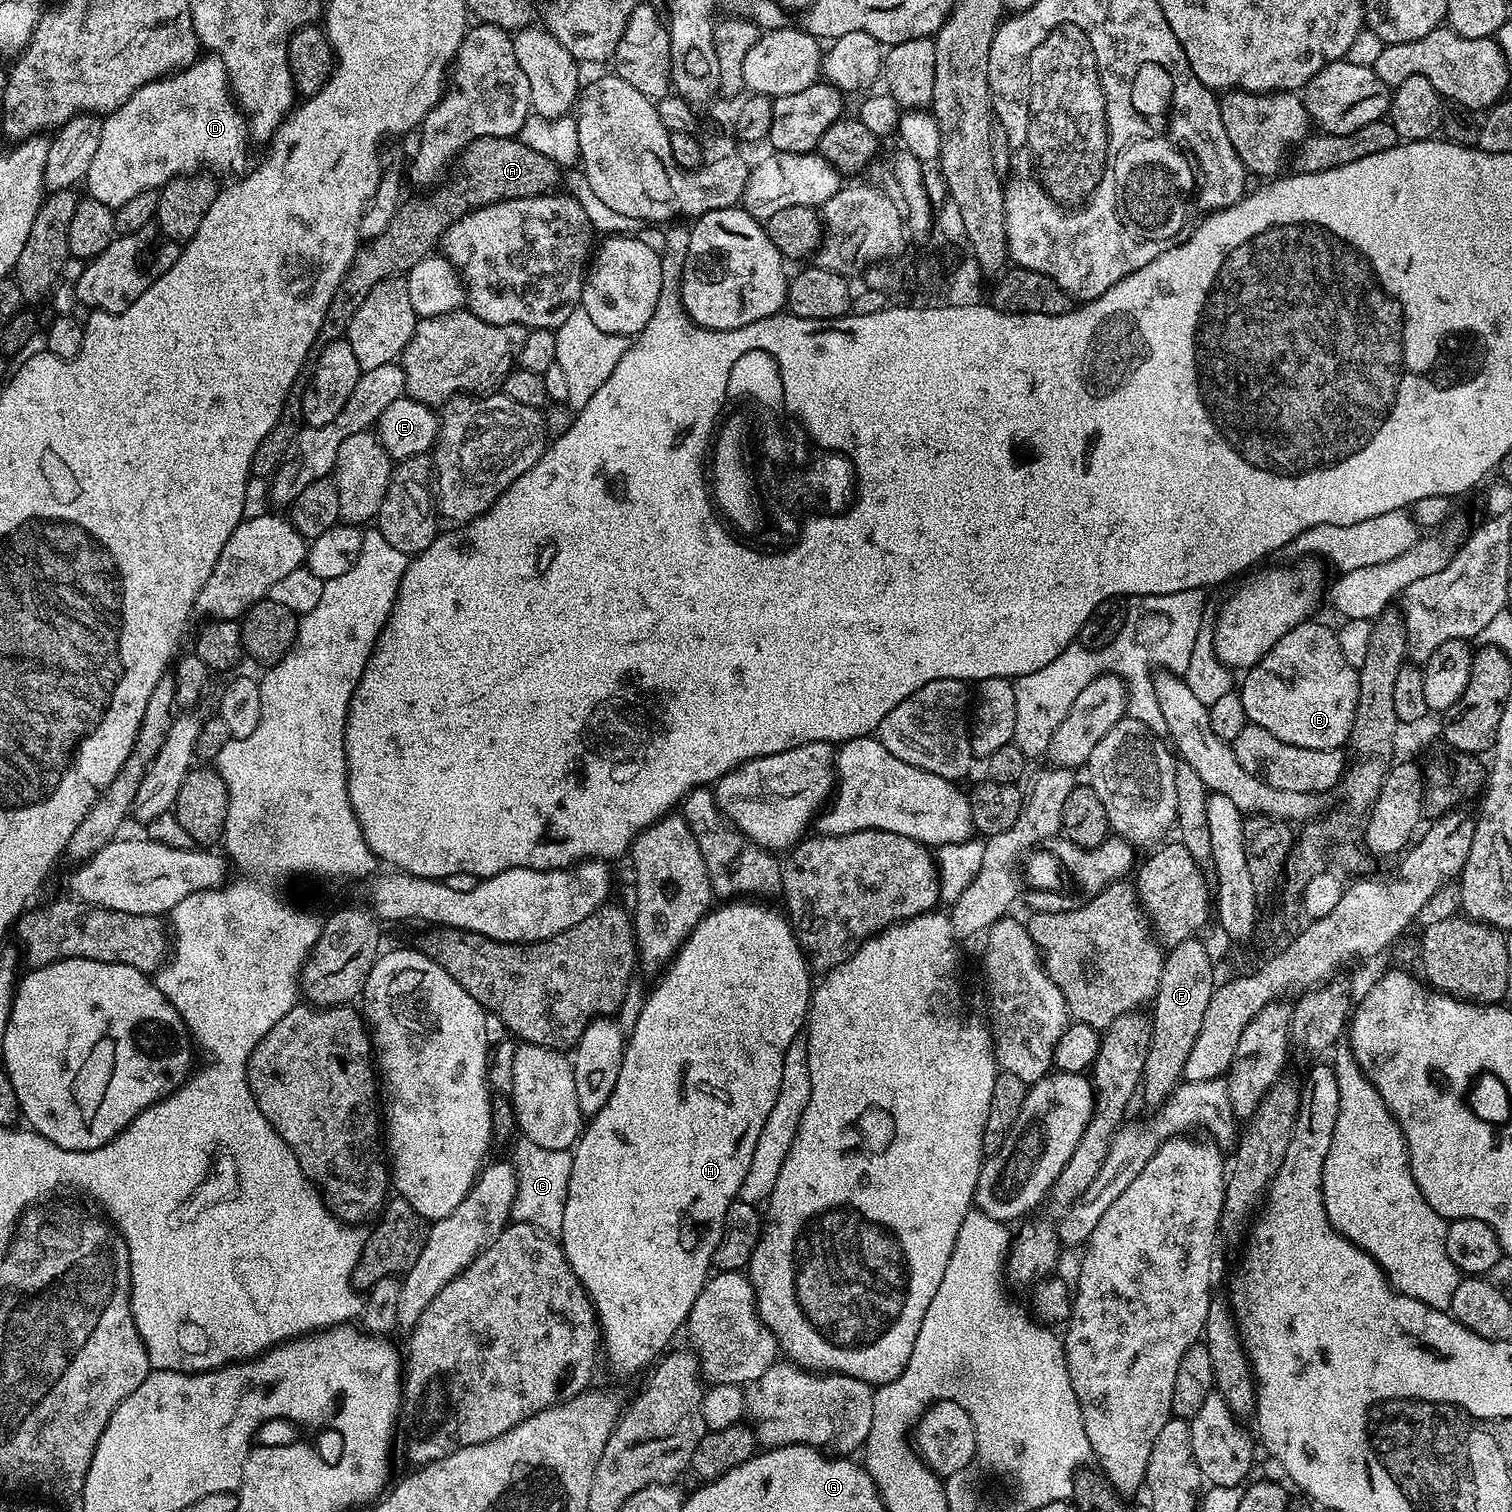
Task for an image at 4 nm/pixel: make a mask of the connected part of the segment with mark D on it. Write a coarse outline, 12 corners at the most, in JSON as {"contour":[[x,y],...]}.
{"contour":[[211,54],[102,121],[87,195],[240,174],[250,145]]}

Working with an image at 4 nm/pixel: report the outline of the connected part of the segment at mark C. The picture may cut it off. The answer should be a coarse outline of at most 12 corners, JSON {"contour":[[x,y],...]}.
{"contour":[[523,1138],[511,1219],[562,1230],[572,1152]]}

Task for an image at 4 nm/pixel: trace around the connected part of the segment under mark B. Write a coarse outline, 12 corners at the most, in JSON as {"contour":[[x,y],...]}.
{"contour":[[1309,618],[1243,676],[1248,723],[1343,749],[1360,674]]}

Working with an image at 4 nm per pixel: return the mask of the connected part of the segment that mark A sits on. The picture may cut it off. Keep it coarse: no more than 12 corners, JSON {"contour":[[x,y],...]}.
{"contour":[[483,136],[432,200],[401,203],[357,248],[322,322],[341,339],[378,282],[433,255],[458,218],[551,193],[561,169],[510,136]]}

